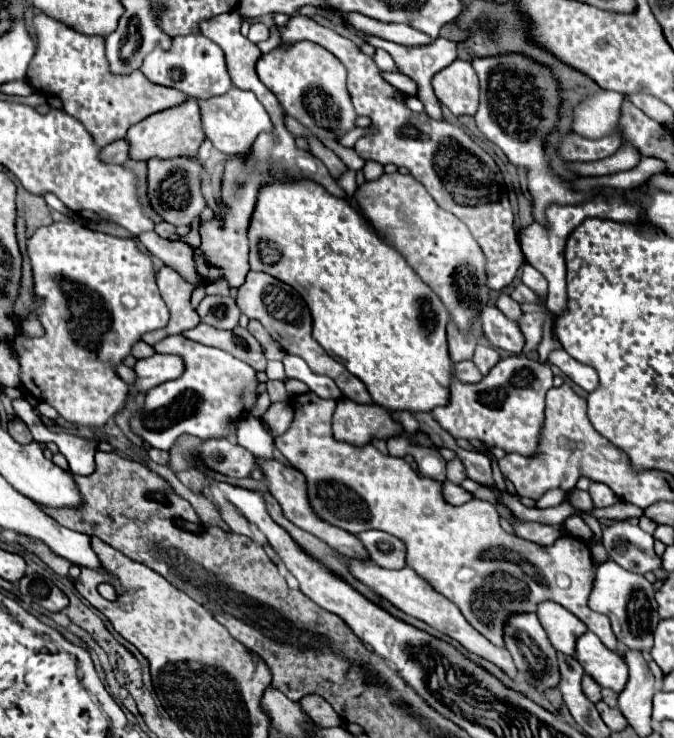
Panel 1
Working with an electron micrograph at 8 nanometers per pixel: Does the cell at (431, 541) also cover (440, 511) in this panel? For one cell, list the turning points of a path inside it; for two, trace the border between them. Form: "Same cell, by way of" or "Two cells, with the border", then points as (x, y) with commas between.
Same cell, by way of (434, 532)

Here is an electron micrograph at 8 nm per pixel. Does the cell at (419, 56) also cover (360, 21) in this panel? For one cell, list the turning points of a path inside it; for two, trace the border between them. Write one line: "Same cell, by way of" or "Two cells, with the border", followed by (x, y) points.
Two cells, with the border (353, 30), (361, 30), (363, 33), (377, 35), (381, 39), (407, 47), (428, 45), (432, 40)

